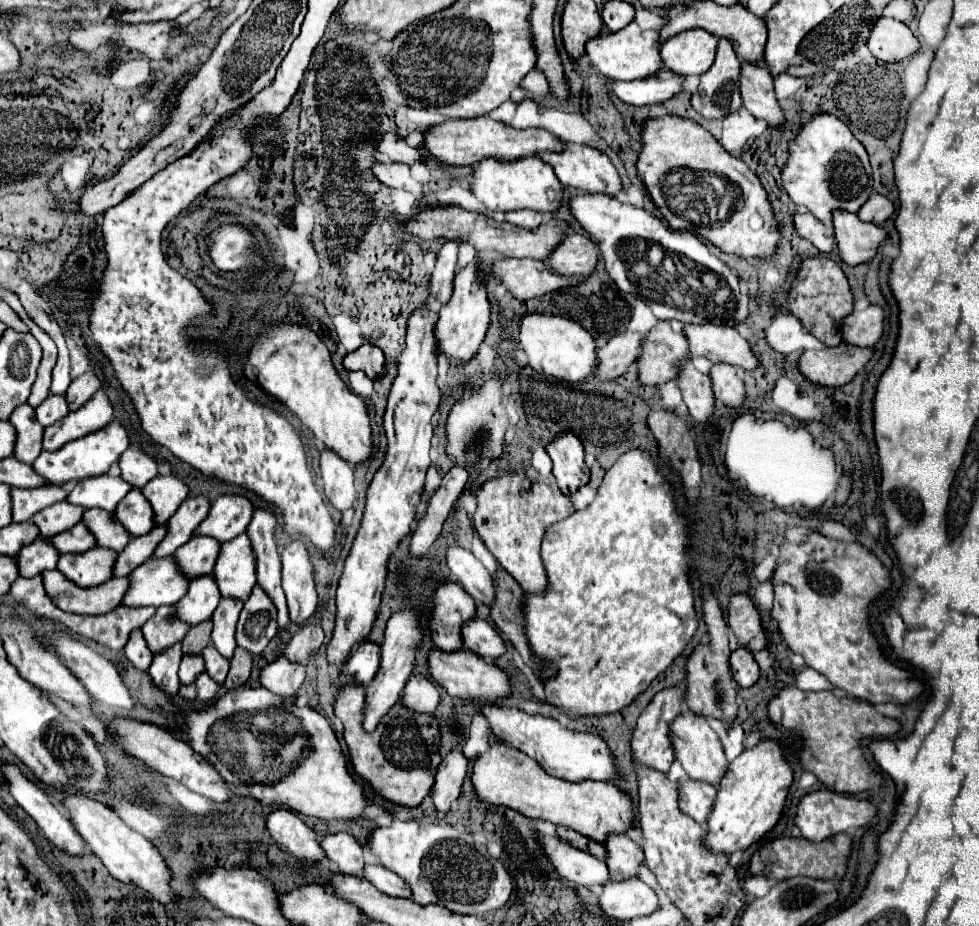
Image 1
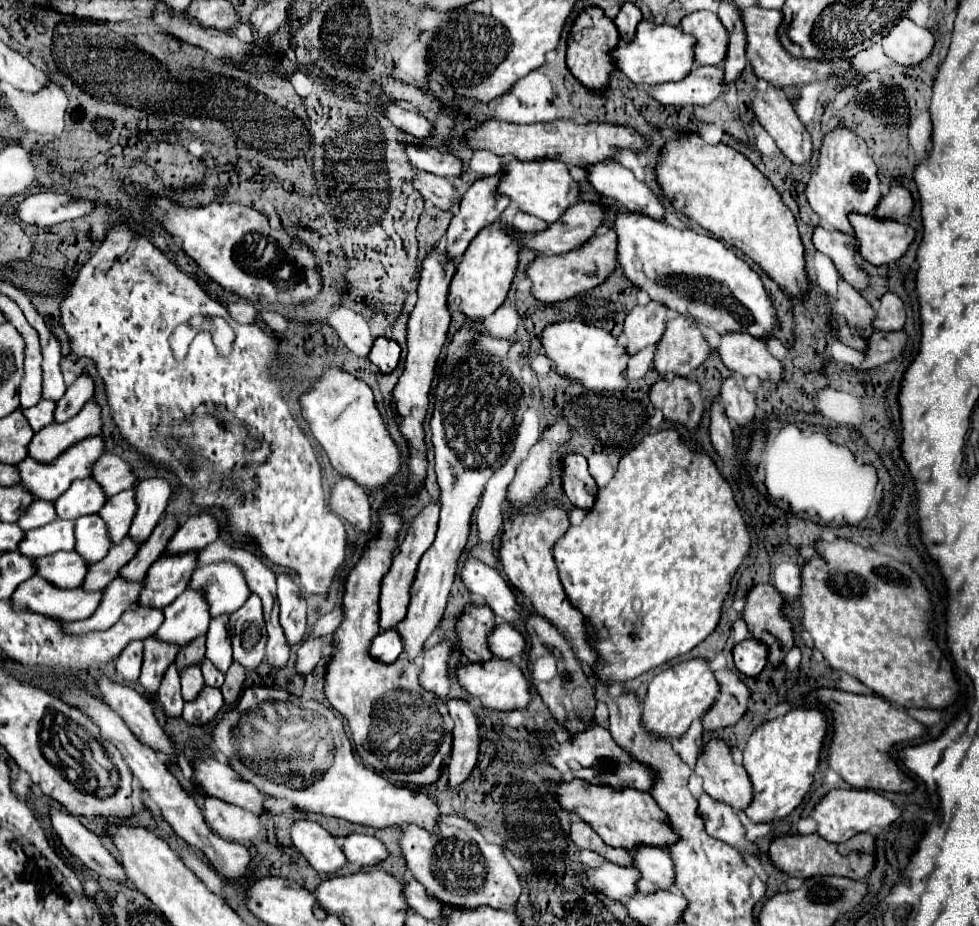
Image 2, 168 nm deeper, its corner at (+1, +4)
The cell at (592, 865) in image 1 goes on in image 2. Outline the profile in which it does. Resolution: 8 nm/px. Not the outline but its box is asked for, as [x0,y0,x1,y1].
[583,861,639,901]

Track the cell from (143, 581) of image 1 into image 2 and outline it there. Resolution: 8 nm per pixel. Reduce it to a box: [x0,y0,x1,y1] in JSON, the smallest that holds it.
[65,577,143,633]

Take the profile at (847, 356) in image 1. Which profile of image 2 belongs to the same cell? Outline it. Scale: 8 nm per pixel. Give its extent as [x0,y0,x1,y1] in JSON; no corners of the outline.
[857,331,905,369]

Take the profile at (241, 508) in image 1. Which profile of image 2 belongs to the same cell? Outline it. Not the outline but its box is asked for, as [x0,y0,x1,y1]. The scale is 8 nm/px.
[165,511,221,553]

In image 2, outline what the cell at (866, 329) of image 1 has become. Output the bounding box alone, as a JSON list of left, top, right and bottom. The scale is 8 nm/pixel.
[871,293,905,331]

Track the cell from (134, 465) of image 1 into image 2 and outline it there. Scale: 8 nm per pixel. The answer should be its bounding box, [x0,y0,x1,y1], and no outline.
[93,453,139,497]

